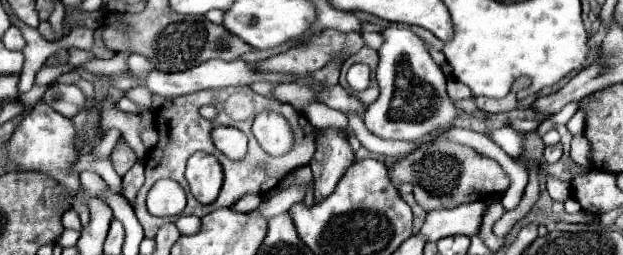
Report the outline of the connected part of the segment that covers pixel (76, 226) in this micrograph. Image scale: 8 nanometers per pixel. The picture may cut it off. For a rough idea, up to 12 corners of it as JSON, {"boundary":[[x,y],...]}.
{"boundary":[[70,208],[62,216],[64,228],[81,231],[82,224],[76,210]]}

